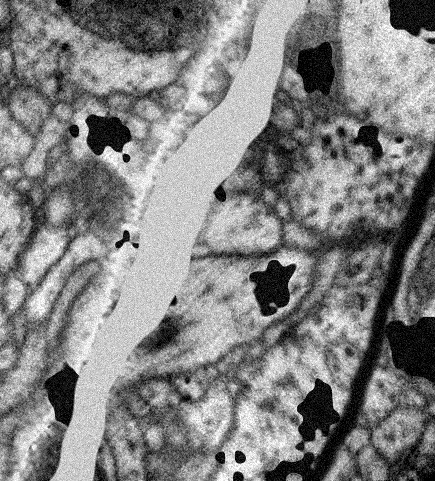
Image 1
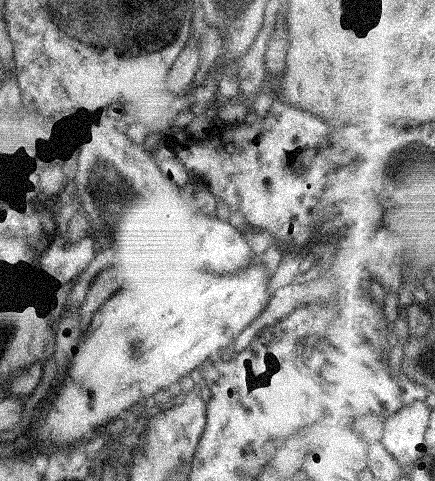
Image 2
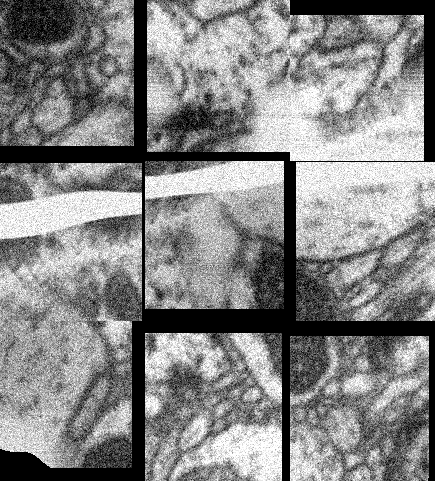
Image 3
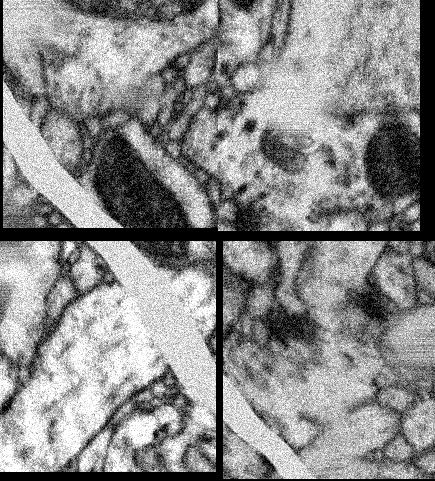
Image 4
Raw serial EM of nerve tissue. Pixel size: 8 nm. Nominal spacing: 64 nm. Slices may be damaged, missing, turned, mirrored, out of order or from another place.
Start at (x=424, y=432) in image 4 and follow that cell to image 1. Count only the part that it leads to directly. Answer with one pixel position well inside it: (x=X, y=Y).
(x=399, y=434)

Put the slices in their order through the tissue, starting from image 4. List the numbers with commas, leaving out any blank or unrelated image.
4, 3, 2, 1

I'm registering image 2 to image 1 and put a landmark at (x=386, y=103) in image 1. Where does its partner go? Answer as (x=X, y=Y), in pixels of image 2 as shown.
(x=336, y=94)

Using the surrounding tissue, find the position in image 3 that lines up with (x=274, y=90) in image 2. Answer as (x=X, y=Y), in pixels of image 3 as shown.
(x=110, y=358)

